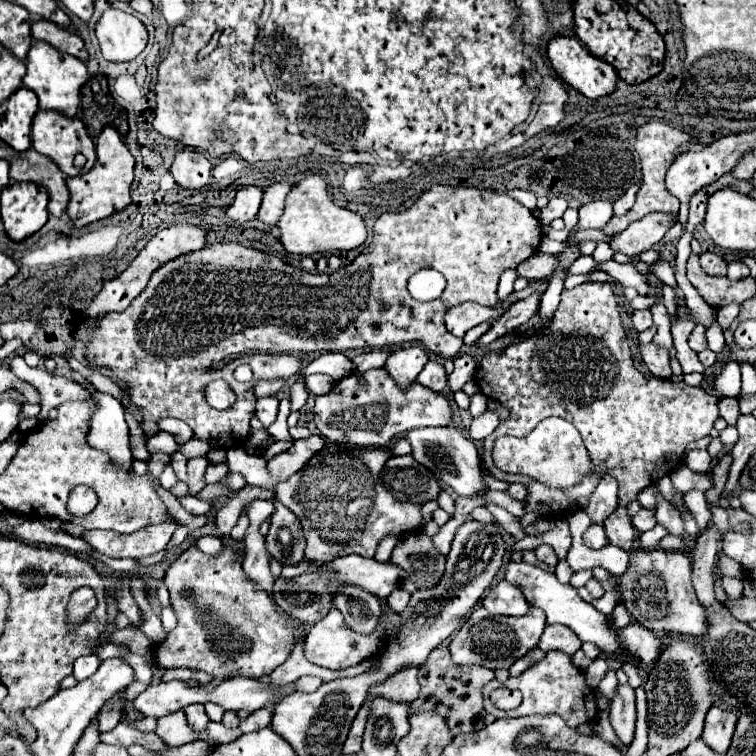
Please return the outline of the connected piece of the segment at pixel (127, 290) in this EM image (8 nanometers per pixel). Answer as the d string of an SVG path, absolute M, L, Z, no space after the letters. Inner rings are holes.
M177 224L177 226L171 226L171 228L165 228L165 230L159 230L149 242L147 246L139 252L139 256L129 264L129 268L117 276L115 280L109 280L105 282L103 290L95 296L95 300L91 302L91 306L87 308L87 316L89 318L99 318L103 314L109 314L109 312L121 312L125 310L133 298L137 298L147 282L149 282L149 276L153 274L153 270L157 270L161 264L167 264L169 260L175 260L183 254L189 254L189 252L195 252L195 250L201 250L205 246L205 230L193 226L193 224Z

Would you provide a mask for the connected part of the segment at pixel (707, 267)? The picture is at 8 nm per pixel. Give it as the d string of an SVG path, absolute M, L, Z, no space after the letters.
M703 252L699 256L701 260L701 268L709 274L709 276L725 276L727 274L727 262L713 252Z

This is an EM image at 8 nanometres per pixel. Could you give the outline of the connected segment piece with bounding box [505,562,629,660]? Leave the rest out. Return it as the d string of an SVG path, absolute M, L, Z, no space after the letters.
M509 562L505 578L511 584L515 584L515 586L521 588L523 596L527 598L527 602L531 606L537 606L537 608L541 608L547 614L547 624L563 624L563 626L569 626L583 642L595 644L605 654L625 656L629 660L625 648L621 648L619 634L611 626L609 616L601 614L595 606L591 606L589 602L585 602L583 598L579 598L577 590L571 584L561 584L555 574L551 574L547 570L541 570L539 566L533 566L533 564L527 564L527 562Z

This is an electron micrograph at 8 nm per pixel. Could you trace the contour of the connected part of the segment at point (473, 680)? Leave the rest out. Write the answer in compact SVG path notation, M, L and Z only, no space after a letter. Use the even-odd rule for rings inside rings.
M439 646L431 652L431 656L427 658L425 666L419 668L419 684L423 686L421 688L421 694L415 702L411 702L411 712L427 712L427 710L433 710L433 712L439 712L447 718L447 726L451 728L451 734L467 734L467 732L479 732L483 726L485 726L485 708L483 708L483 696L481 696L481 688L485 682L493 680L495 674L493 670L489 668L481 668L481 666L475 666L475 664L469 664L469 666L457 666L453 664L451 656L449 656L449 648L447 646Z

